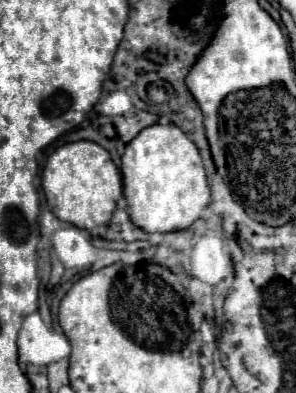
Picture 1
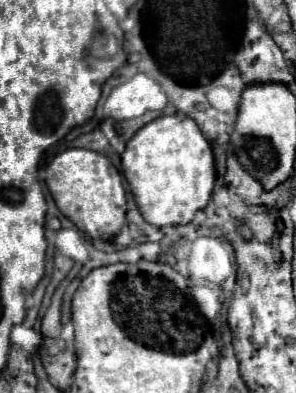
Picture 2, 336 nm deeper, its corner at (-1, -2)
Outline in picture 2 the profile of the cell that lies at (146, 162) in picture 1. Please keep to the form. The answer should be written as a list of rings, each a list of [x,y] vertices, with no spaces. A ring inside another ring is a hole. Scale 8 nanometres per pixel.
[[[185,114],[159,116],[145,124],[127,142],[121,154],[121,167],[139,212],[153,226],[187,224],[211,200],[215,184],[213,152],[195,120]]]

